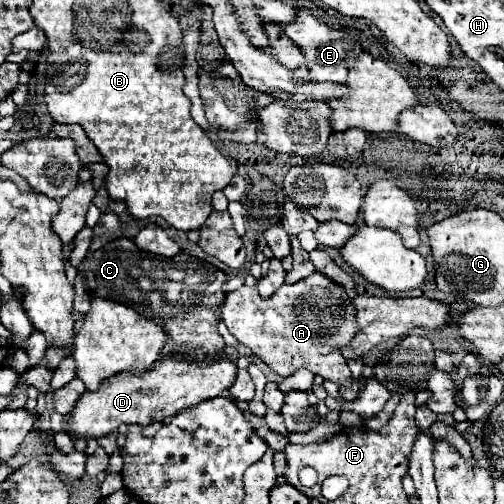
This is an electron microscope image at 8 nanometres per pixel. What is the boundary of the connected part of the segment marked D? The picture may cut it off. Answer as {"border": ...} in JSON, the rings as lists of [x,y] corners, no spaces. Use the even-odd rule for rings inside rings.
{"border":[[[164,359],[140,377],[124,371],[110,379],[104,379],[96,391],[84,391],[78,403],[74,403],[72,413],[64,415],[62,427],[70,439],[88,441],[118,431],[122,423],[150,425],[154,421],[164,421],[166,417],[172,417],[204,399],[226,395],[234,379],[236,379],[236,365],[228,359],[206,361],[204,365]]]}

